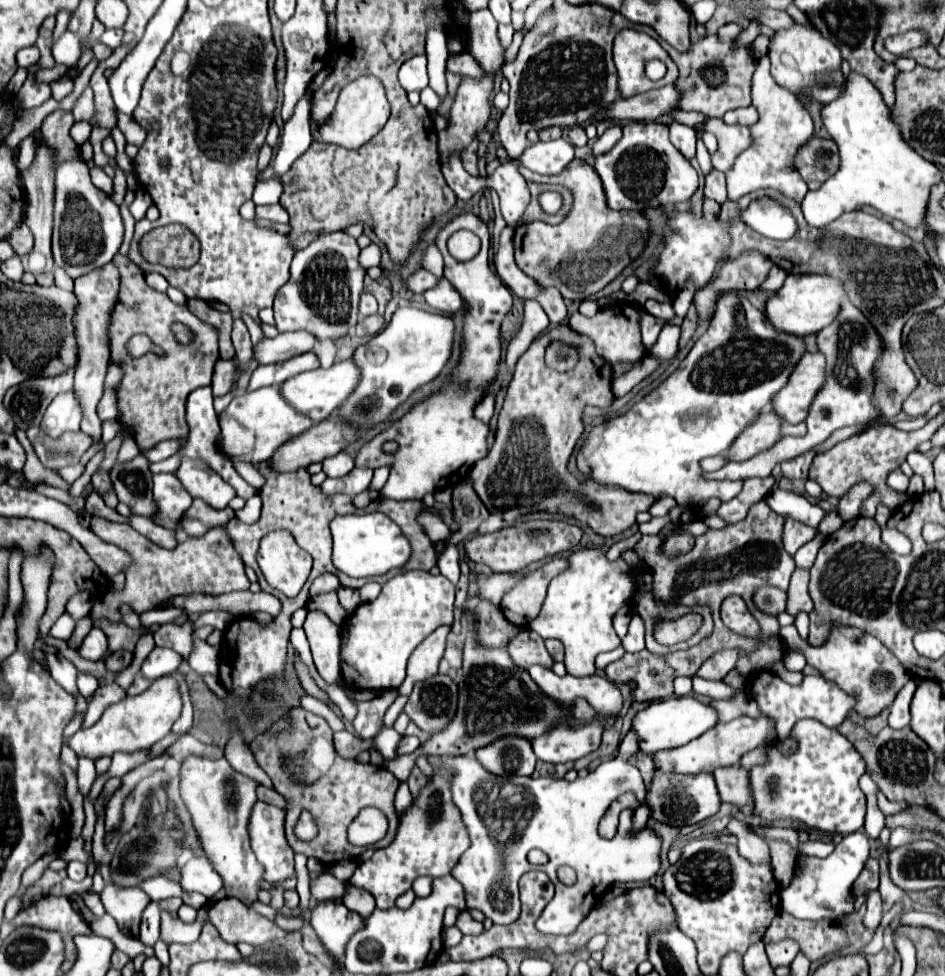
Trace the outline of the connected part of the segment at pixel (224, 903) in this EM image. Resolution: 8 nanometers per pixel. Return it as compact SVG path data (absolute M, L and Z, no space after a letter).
M236 898L216 900L208 908L208 920L218 928L220 936L232 944L248 942L252 946L260 946L286 934L272 920L260 916L258 912L250 912Z

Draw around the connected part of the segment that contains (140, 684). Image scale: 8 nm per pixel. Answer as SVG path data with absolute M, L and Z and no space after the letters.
M136 676L134 678L134 682L132 682L132 686L128 688L128 696L136 696L136 694L140 694L140 692L144 692L146 688L150 688L150 684L152 684L152 680L148 680L148 678L144 678L144 676Z

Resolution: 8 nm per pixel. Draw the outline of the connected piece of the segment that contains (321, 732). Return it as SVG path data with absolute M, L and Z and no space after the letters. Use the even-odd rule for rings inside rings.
M300 708L290 712L294 722L294 732L278 734L278 736L256 736L250 742L250 748L256 756L258 766L270 776L274 790L288 798L286 810L286 838L294 852L302 852L308 858L316 858L322 864L336 864L340 860L358 860L364 848L352 846L346 840L346 828L352 818L364 806L376 806L388 818L388 826L398 826L398 814L394 808L394 792L398 788L398 780L392 772L378 768L374 764L358 764L358 762L334 762L336 750L332 744L332 730L320 716L308 714ZM302 810L308 810L318 824L318 836L310 842L302 842L296 838L294 828Z

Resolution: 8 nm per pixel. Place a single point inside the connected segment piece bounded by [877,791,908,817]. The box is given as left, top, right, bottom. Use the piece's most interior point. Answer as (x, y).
(887, 807)

